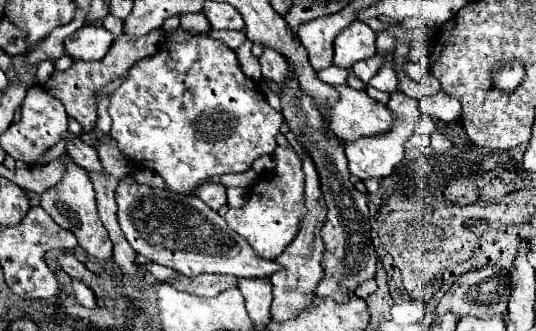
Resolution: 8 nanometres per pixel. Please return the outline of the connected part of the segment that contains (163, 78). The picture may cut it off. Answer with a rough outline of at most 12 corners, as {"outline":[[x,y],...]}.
{"outline":[[208,33],[112,91],[130,163],[192,195],[274,153],[282,113]]}

